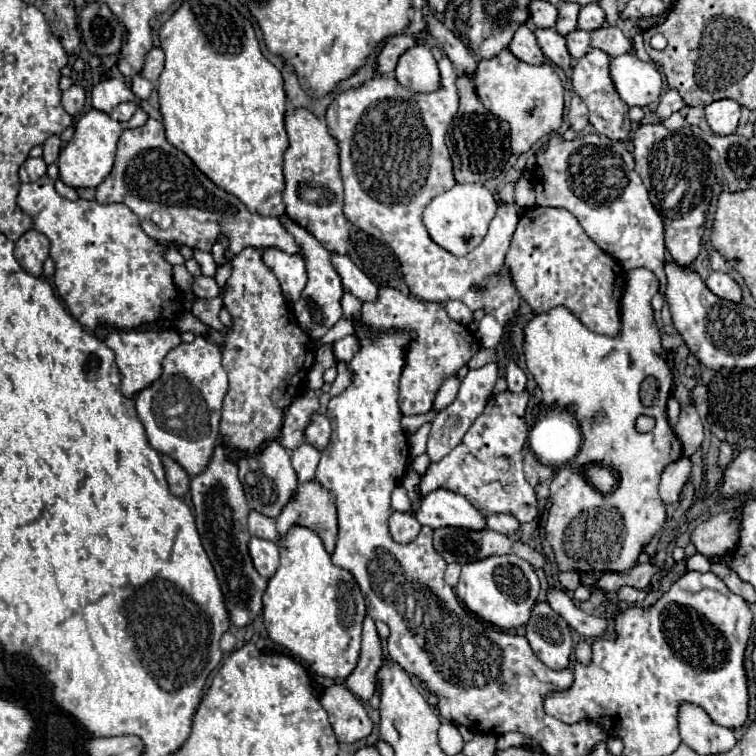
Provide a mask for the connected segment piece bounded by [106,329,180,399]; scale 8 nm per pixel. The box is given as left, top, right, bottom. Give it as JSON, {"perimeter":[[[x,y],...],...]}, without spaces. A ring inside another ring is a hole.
{"perimeter":[[[116,329],[106,337],[106,345],[114,351],[118,369],[122,373],[122,395],[134,399],[138,391],[150,387],[162,375],[162,359],[170,349],[180,345],[180,335],[176,331],[126,331]]]}

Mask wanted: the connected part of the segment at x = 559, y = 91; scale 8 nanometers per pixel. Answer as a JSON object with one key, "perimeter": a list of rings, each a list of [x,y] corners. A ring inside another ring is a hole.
{"perimeter":[[[504,49],[496,57],[478,63],[474,85],[482,105],[508,121],[512,129],[512,151],[516,155],[526,153],[538,139],[552,135],[562,125],[564,89],[558,73],[548,63],[528,65]]]}

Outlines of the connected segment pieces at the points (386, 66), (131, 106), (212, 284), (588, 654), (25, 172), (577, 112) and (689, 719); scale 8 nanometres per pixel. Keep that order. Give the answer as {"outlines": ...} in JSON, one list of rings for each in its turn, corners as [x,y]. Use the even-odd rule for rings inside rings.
{"outlines":[[[[394,35],[390,39],[386,39],[386,45],[380,51],[378,57],[378,73],[386,75],[392,73],[398,65],[398,59],[404,51],[412,49],[418,43],[418,37],[410,37],[410,35]]],[[[126,101],[126,103],[120,103],[120,105],[118,105],[110,115],[112,115],[112,119],[116,119],[116,121],[128,121],[128,119],[134,115],[136,109],[138,109],[136,103]]],[[[200,275],[194,279],[194,285],[192,285],[192,291],[196,297],[202,297],[202,299],[214,299],[220,295],[220,287],[216,283],[214,277],[206,277],[206,275]]],[[[580,641],[576,645],[576,661],[582,663],[582,665],[588,665],[592,659],[592,651],[590,651],[590,645],[586,641]]],[[[26,159],[20,167],[20,181],[22,183],[38,181],[42,175],[46,175],[46,163],[42,159]]],[[[574,95],[570,101],[568,119],[570,119],[570,129],[574,129],[576,133],[580,133],[588,125],[588,111],[586,111],[586,105],[582,103],[582,99],[578,95]]],[[[682,701],[678,705],[678,729],[682,741],[700,755],[726,753],[736,745],[732,729],[716,725],[710,715],[694,703]]]]}

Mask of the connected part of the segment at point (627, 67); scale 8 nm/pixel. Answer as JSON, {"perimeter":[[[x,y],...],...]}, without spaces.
{"perimeter":[[[634,53],[618,55],[610,63],[610,75],[620,97],[632,107],[648,107],[662,93],[662,75],[650,61],[640,61]]]}

